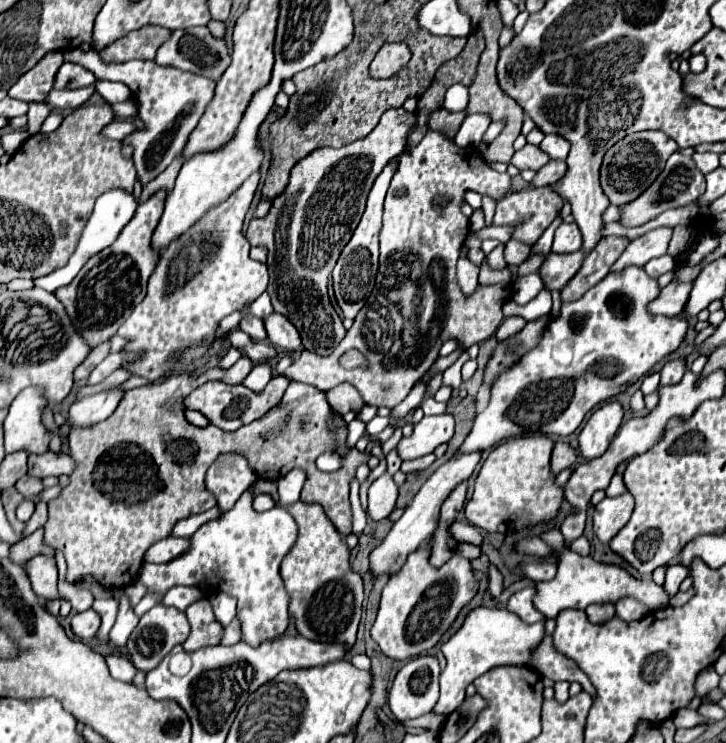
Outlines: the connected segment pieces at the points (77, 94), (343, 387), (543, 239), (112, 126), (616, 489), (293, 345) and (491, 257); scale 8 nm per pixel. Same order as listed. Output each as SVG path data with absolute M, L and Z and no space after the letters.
M85 87L85 89L63 89L63 91L49 91L47 95L47 105L51 107L51 111L63 111L63 109L77 109L79 105L83 105L91 93L95 91L95 87Z
M341 383L341 385L337 385L335 389L331 389L331 391L327 393L327 399L329 399L331 407L333 407L337 413L341 413L341 415L345 415L345 413L351 411L351 409L361 411L361 407L365 405L363 399L361 399L361 395L355 391L355 387L353 387L351 383Z
M557 217L549 227L547 227L547 231L539 237L539 241L531 247L531 253L537 253L537 255L549 255L551 253L551 241L553 241L553 233L555 233L555 229L557 229L557 225L561 223L561 219Z
M113 121L109 123L109 127L103 127L101 129L101 137L107 137L107 139L117 139L121 141L127 133L131 133L135 129L135 125L131 121Z
M615 473L615 475L613 475L613 479L611 479L611 483L609 483L609 487L607 487L605 491L607 491L607 495L609 495L609 497L617 497L617 495L627 493L627 487L625 487L623 477Z
M273 313L271 317L265 319L265 329L269 335L269 341L283 349L283 351L299 351L301 347L301 335L299 331L289 323L289 319L285 319L281 313Z
M497 245L493 251L487 255L487 265L491 267L491 269L503 269L507 263L505 263L505 259L503 259L503 245Z

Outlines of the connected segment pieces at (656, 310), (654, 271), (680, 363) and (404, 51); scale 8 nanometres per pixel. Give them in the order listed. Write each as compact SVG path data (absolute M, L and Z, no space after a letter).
M669 283L667 287L661 289L661 295L649 303L649 313L651 315L665 315L673 317L679 315L687 303L691 291L691 283Z
M663 255L663 257L659 257L659 259L649 261L643 269L645 269L645 273L647 273L649 277L657 279L659 275L663 275L663 273L671 271L671 269L673 269L673 265L675 265L675 261L673 261L669 255Z
M685 357L667 361L661 369L661 385L669 385L669 383L679 383L681 375L687 371L687 361Z
M385 43L385 47L381 47L381 51L375 55L369 71L375 79L385 79L395 75L411 57L409 47L405 47L405 43Z

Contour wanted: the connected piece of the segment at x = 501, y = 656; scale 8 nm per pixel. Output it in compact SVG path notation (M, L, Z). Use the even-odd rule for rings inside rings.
M475 607L467 613L465 623L459 631L441 645L441 653L447 659L447 667L441 671L441 697L433 707L435 713L453 713L463 703L463 693L473 679L497 665L531 665L529 653L543 639L543 621L535 625L525 625L517 615L507 609L487 609Z

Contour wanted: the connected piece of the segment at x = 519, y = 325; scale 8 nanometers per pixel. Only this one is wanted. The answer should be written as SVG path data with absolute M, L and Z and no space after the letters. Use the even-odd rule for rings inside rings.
M507 317L507 319L499 325L499 329L497 329L497 333L495 333L497 341L503 341L503 339L511 337L513 333L521 331L521 329L525 327L525 323L527 323L527 321L525 321L523 317Z

